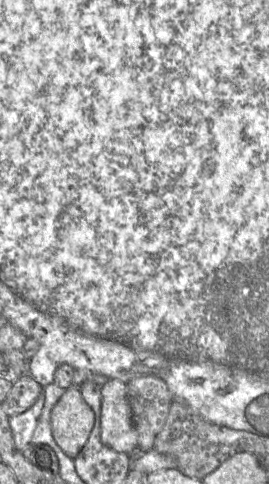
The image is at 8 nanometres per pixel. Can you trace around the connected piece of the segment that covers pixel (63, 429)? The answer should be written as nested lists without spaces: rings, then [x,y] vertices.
[[[80,386],[67,388],[51,412],[51,427],[55,442],[69,458],[78,456],[94,424],[94,411],[83,399]]]

